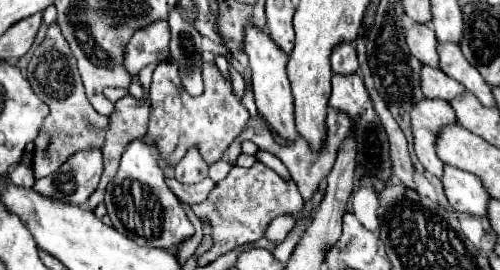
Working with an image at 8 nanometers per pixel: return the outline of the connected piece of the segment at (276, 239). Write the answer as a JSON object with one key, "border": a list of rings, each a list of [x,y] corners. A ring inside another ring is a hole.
{"border":[[[284,214],[276,217],[267,227],[265,238],[279,245],[279,243],[282,243],[284,241],[287,234],[289,231],[291,231],[294,225],[295,220],[291,214]]]}

